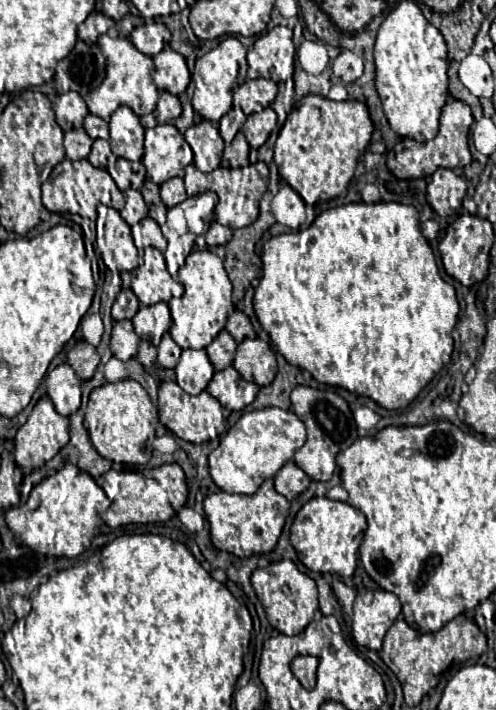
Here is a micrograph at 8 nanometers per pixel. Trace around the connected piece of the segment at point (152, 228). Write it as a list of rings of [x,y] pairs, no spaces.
[[[145,217],[143,221],[133,225],[131,233],[135,246],[141,256],[144,249],[149,246],[157,247],[159,251],[165,251],[165,247],[167,247],[167,239],[163,237],[159,225],[151,217]]]

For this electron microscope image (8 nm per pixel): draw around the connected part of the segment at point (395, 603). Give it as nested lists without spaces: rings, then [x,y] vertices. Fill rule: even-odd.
[[[377,589],[369,595],[369,599],[365,599],[365,593],[359,593],[353,605],[351,625],[351,633],[357,645],[379,651],[387,629],[393,625],[399,613],[401,603],[393,593]]]

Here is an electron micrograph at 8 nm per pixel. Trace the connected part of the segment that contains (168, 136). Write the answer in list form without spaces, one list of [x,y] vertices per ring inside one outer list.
[[[165,123],[147,129],[143,165],[153,183],[161,185],[171,177],[183,177],[189,163],[193,163],[193,151],[175,125]]]

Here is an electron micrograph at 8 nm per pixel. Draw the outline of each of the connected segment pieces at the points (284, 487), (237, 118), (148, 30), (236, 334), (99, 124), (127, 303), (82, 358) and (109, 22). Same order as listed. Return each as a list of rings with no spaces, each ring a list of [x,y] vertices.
[[[293,461],[285,463],[285,465],[277,471],[277,475],[273,477],[273,481],[275,481],[275,489],[277,489],[283,497],[287,497],[289,501],[291,501],[293,497],[297,497],[299,493],[303,493],[303,491],[309,487],[309,483],[311,483],[311,479],[305,475],[305,471],[301,471]]]
[[[233,107],[227,115],[223,115],[223,119],[219,121],[219,133],[221,133],[221,137],[223,137],[225,143],[231,143],[231,139],[241,131],[245,119],[247,117],[241,111],[241,107]]]
[[[163,23],[139,25],[139,27],[135,27],[133,33],[131,33],[133,45],[135,45],[141,53],[145,53],[145,55],[149,55],[149,57],[157,55],[157,53],[169,43],[169,39],[171,39],[171,33],[169,33],[169,29],[167,29]]]
[[[233,311],[231,315],[229,315],[229,319],[227,319],[227,327],[225,327],[229,333],[231,333],[231,337],[237,341],[237,343],[241,343],[245,338],[255,338],[256,332],[249,321],[249,317],[243,313],[243,311]]]
[[[87,115],[83,127],[91,139],[109,139],[109,123],[97,115]]]
[[[129,277],[123,279],[123,289],[119,291],[115,303],[113,303],[113,319],[115,321],[121,321],[121,319],[133,319],[133,315],[137,313],[139,309],[139,299],[135,297],[135,293],[129,289]]]
[[[79,341],[69,353],[67,353],[67,363],[75,369],[79,379],[91,379],[101,357],[93,345],[87,341]]]
[[[93,11],[93,13],[79,25],[77,35],[79,35],[79,39],[85,41],[87,45],[93,45],[93,43],[97,43],[97,37],[103,35],[103,33],[107,33],[109,27],[113,27],[113,25],[115,25],[115,21],[113,21],[111,17],[103,15],[103,13],[99,13],[99,11]]]

